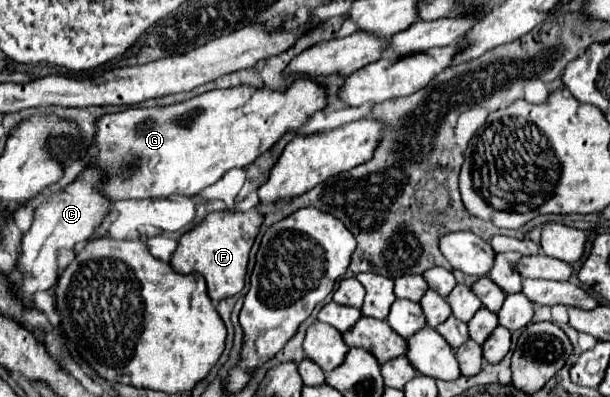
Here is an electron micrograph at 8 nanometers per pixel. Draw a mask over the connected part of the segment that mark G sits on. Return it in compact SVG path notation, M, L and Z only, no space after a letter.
M295 79L285 91L273 91L273 89L257 89L257 87L249 87L249 85L237 85L231 89L215 89L203 95L197 95L185 103L177 103L177 105L169 105L169 107L149 107L149 109L127 109L121 113L111 113L111 115L103 115L97 123L97 135L95 135L95 143L99 145L99 153L95 155L93 163L97 163L101 169L105 167L109 173L109 179L105 181L103 191L111 197L111 199L153 199L153 197L173 197L173 195L197 195L201 189L217 183L229 169L233 167L247 167L251 165L259 155L263 155L265 151L269 151L285 133L297 131L301 129L311 115L315 115L315 111L321 111L327 107L327 89L317 83L315 79Z

